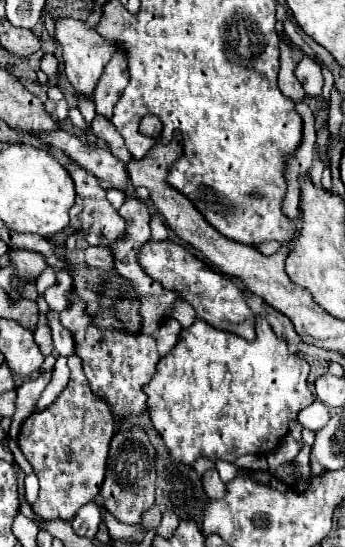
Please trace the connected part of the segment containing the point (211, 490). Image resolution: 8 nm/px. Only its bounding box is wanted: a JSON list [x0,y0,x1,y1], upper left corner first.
[202,470,224,498]

